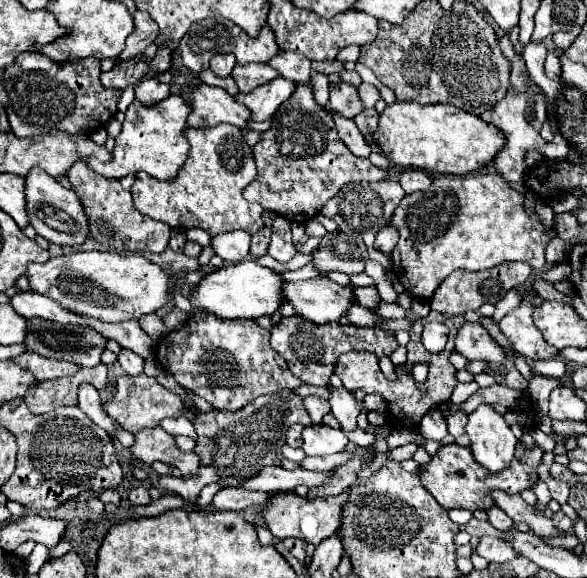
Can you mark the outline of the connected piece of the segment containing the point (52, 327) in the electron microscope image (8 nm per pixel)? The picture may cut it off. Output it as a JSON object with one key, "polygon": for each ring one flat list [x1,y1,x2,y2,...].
{"polygon":[[28,320,28,340,24,342,30,352,36,352,54,360,68,360,80,366,96,366,104,350,104,336,98,334,98,348,82,344,80,334,72,334,70,328,50,320]]}

